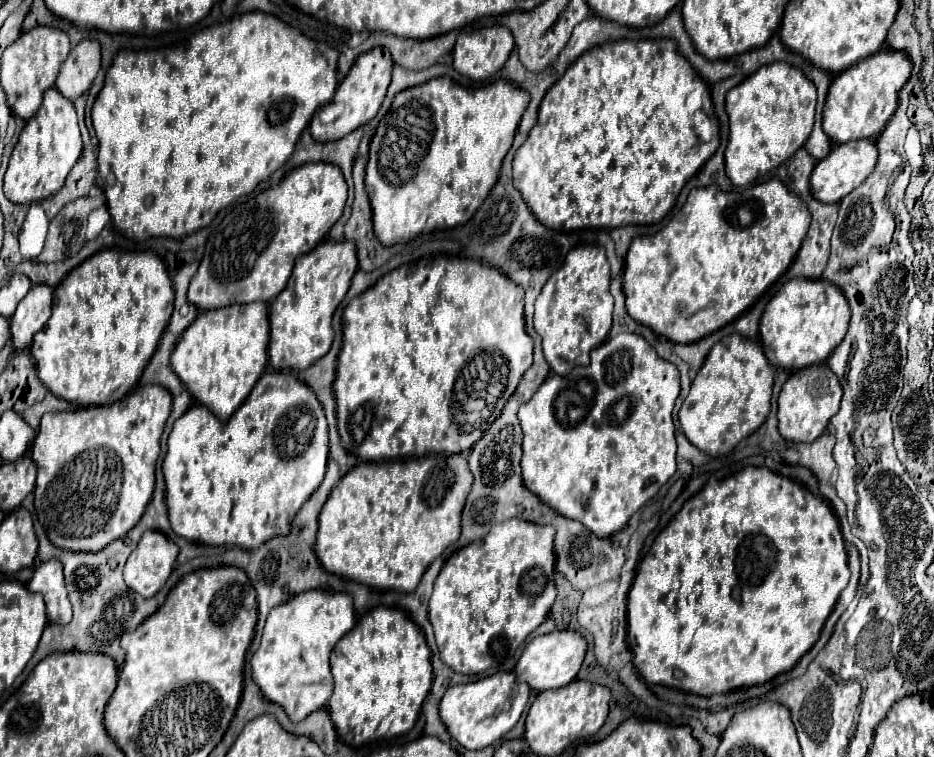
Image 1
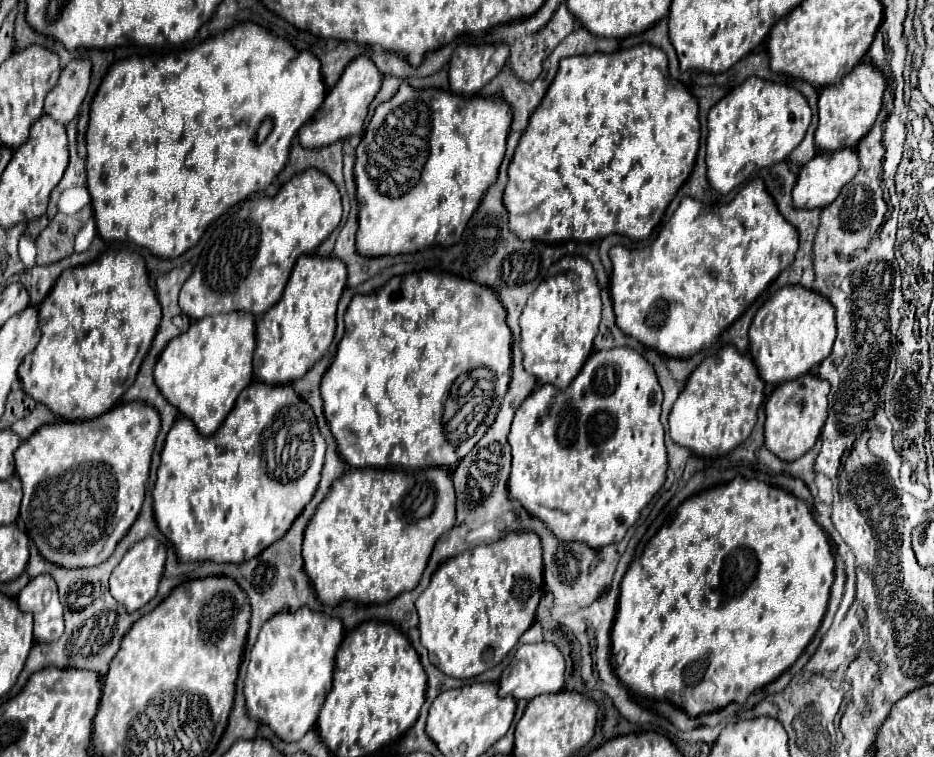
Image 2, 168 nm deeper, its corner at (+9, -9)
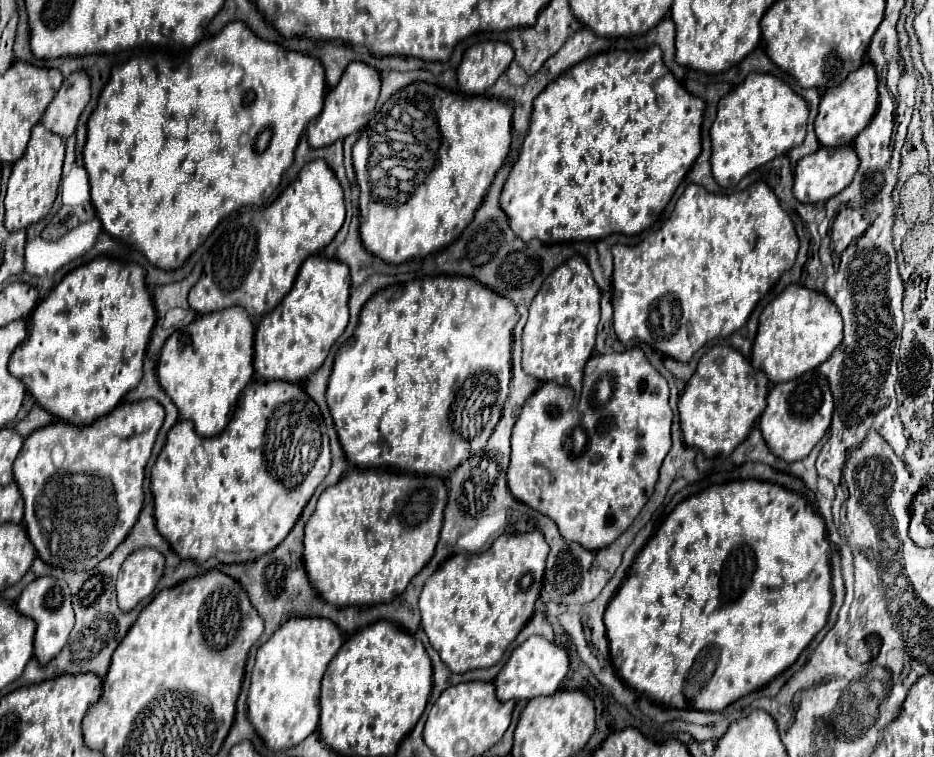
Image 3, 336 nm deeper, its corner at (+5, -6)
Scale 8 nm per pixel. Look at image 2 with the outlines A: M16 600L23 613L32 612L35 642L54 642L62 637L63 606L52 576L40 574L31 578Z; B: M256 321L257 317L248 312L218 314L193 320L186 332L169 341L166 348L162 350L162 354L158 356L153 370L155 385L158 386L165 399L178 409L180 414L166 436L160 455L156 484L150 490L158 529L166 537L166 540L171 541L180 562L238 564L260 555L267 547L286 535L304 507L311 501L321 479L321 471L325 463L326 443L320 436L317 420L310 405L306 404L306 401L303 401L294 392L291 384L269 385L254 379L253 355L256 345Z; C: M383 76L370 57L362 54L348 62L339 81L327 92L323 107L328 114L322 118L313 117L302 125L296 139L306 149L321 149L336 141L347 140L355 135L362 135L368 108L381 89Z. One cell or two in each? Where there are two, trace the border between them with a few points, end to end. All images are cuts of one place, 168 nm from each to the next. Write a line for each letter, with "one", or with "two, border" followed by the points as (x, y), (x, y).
A: one
B: two, border (254, 379), (237, 395), (220, 427), (211, 434), (203, 435), (186, 416), (180, 415)
C: one

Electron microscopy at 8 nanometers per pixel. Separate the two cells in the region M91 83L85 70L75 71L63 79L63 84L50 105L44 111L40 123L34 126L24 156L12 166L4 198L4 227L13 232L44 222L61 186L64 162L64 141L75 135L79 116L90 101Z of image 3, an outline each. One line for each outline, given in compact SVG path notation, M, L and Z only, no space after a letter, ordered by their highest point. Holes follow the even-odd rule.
M85 70L75 71L63 79L63 84L44 111L42 123L66 141L75 135L79 116L90 101L91 83Z
M40 121L34 126L24 156L12 166L8 180L6 198L4 198L4 227L13 232L27 229L29 226L44 222L61 186L62 167L64 162L64 141L57 134L52 134Z

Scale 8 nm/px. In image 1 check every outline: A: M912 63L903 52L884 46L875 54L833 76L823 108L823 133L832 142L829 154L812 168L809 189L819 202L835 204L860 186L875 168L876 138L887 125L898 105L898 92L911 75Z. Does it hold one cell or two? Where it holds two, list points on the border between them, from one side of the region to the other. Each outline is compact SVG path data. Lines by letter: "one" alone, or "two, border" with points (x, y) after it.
A: two, border (873, 141), (863, 138), (833, 144)

